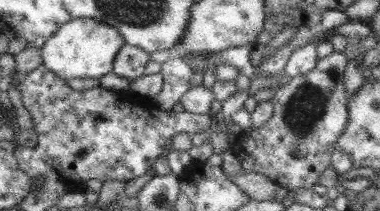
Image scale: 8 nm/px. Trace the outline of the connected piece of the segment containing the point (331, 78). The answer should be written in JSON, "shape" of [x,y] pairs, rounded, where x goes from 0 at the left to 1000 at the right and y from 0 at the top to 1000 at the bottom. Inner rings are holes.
{"shape":[[[876,246],[834,284],[829,318],[813,346],[771,365],[761,393],[745,393],[724,427],[724,455],[711,469],[718,498],[718,545],[703,583],[639,621],[608,678],[608,711],[637,763],[639,820],[668,810],[705,834],[713,858],[771,910],[789,886],[824,896],[839,867],[839,834],[868,787],[876,697],[897,630],[908,621],[918,531],[913,526],[916,450],[908,436],[908,327],[918,275],[903,246]]]}

